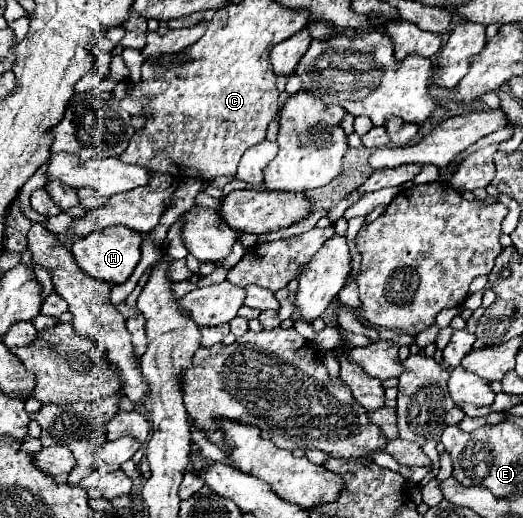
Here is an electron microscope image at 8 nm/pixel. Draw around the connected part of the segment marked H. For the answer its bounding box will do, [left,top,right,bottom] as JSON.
[71,225,143,285]

